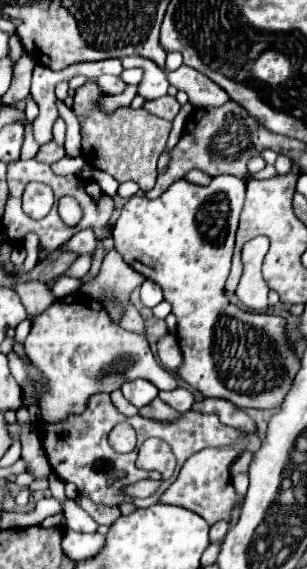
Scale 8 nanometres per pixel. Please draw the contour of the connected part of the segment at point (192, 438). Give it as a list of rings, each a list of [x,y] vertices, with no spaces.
[[[186,411],[186,413],[184,413],[178,421],[174,421],[174,423],[150,421],[150,419],[144,419],[144,417],[140,417],[140,415],[130,417],[130,423],[132,423],[132,427],[134,427],[136,433],[138,433],[138,445],[142,445],[148,437],[158,437],[158,439],[162,439],[162,441],[166,441],[166,443],[170,445],[170,449],[172,449],[172,453],[176,455],[176,461],[178,461],[174,475],[172,475],[168,481],[162,481],[162,487],[158,487],[154,495],[150,495],[148,499],[134,499],[136,507],[150,507],[150,505],[154,505],[154,503],[158,501],[158,497],[168,489],[168,485],[176,479],[178,469],[184,465],[184,461],[186,461],[190,455],[202,451],[204,447],[228,445],[228,443],[232,443],[232,441],[238,439],[238,431],[236,431],[236,429],[230,429],[230,427],[226,427],[226,425],[222,425],[216,415],[202,415],[202,413],[196,413],[196,411]]]

